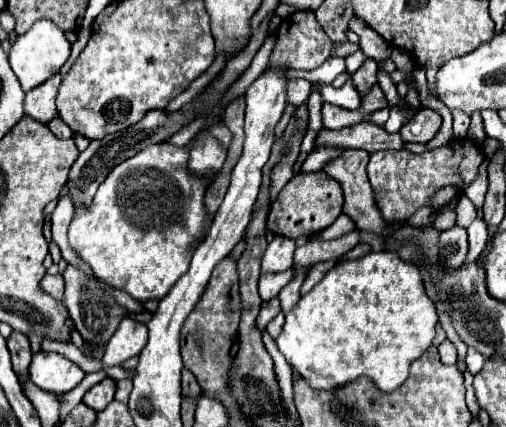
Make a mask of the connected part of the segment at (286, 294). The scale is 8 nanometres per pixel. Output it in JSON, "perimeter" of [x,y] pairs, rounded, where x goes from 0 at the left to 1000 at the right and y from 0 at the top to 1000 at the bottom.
{"perimeter":[[[579,628],[583,637],[583,656],[571,660],[555,684],[551,684],[551,703],[555,703],[555,721],[559,721],[559,735],[571,735],[571,726],[579,726],[587,717],[587,707],[595,703],[595,689],[591,689],[591,674],[599,665],[599,651],[607,642],[607,632],[595,632],[595,628]]]}

